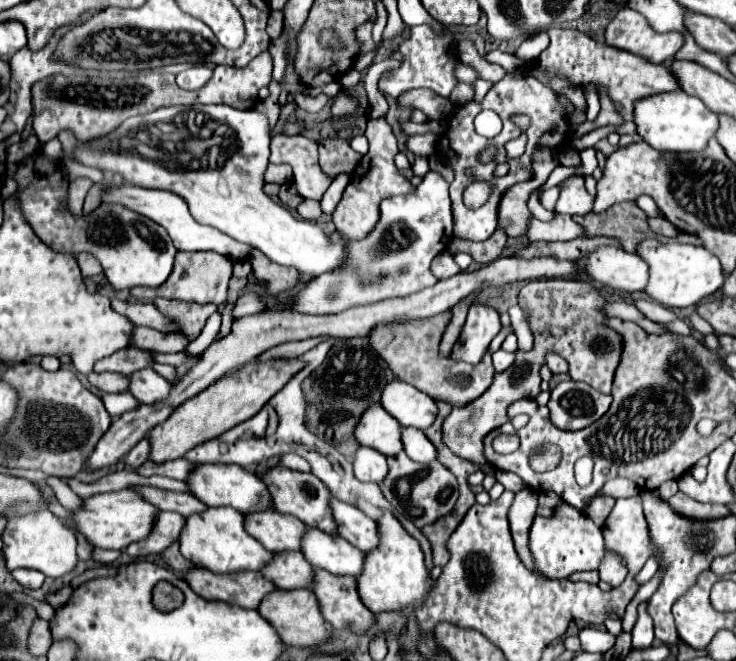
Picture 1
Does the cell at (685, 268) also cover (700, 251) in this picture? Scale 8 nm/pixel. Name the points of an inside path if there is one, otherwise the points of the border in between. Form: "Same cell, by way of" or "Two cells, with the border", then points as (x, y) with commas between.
Same cell, by way of (693, 261)

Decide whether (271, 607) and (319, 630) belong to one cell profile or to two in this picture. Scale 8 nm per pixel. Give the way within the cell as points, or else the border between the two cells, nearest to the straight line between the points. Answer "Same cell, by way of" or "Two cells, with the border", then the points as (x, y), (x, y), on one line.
Same cell, by way of (293, 620)

